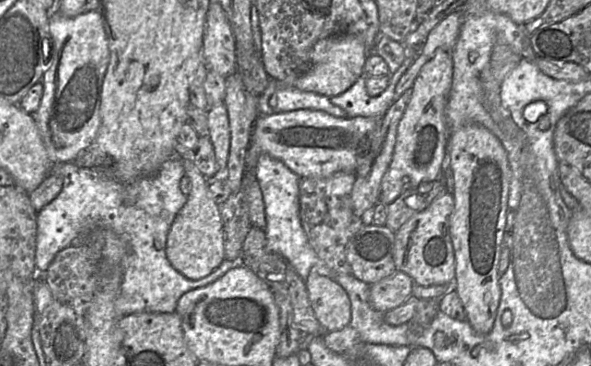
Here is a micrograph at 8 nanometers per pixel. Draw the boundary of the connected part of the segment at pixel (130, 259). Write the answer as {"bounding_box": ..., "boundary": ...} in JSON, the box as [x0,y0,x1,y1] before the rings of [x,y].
{"bounding_box":[37,158,242,317],"boundary":[[[173,158],[164,162],[154,176],[143,177],[130,184],[124,184],[106,176],[105,170],[80,167],[74,162],[54,163],[48,174],[60,175],[63,178],[63,185],[59,194],[37,215],[37,271],[46,273],[55,256],[82,239],[84,234],[100,230],[113,230],[115,233],[122,234],[129,243],[129,249],[123,260],[120,294],[115,301],[115,309],[120,317],[141,312],[174,312],[178,300],[184,293],[211,284],[229,270],[242,265],[242,257],[234,260],[225,258],[218,268],[206,277],[191,280],[176,270],[168,260],[166,254],[168,234],[177,214],[187,201],[187,196],[180,190],[180,180],[185,175],[181,158]]]}

